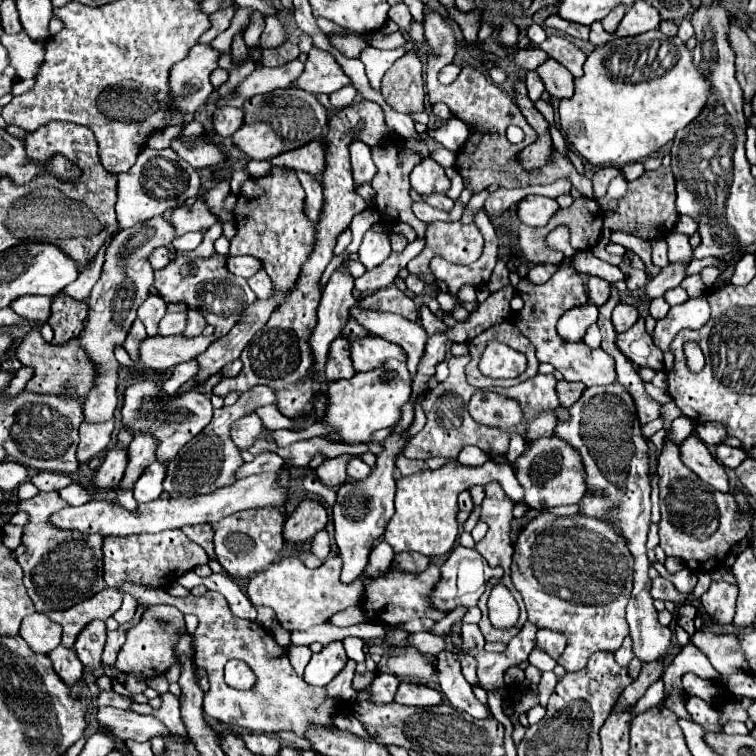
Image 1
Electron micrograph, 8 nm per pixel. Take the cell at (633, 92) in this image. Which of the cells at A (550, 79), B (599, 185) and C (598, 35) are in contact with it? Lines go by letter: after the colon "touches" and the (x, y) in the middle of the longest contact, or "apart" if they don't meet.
A: touches (572, 93)
B: touches (607, 166)
C: touches (606, 42)

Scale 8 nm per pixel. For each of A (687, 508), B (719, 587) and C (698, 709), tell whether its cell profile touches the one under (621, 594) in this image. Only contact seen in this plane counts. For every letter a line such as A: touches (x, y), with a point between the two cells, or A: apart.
A: apart
B: apart
C: apart

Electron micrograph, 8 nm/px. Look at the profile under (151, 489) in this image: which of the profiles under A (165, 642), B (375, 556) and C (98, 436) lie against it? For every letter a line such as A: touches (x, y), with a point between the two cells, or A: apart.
A: apart
B: apart
C: apart

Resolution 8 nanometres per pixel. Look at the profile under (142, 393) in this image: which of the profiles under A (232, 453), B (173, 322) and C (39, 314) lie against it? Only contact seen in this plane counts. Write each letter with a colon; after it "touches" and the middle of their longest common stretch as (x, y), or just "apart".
A: touches (192, 437)
B: apart
C: apart

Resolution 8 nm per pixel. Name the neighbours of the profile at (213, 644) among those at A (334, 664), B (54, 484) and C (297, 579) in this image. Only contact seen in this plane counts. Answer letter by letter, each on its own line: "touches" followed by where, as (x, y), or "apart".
A: touches (313, 684)
B: apart
C: touches (305, 630)

